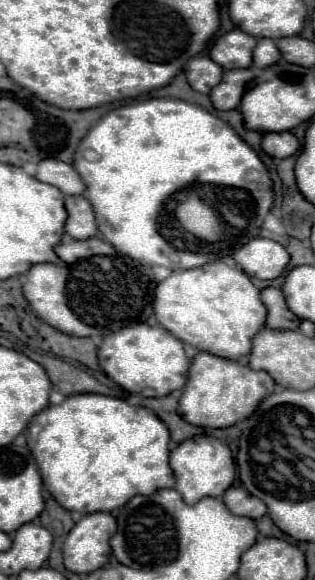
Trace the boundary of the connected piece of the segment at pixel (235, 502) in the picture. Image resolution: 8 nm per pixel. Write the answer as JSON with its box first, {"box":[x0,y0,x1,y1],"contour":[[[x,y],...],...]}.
{"box":[222,487,266,519],"contour":[[[230,487],[222,499],[234,515],[244,515],[250,519],[260,519],[266,515],[266,505],[260,499],[254,499],[254,495],[250,495],[244,487]]]}

